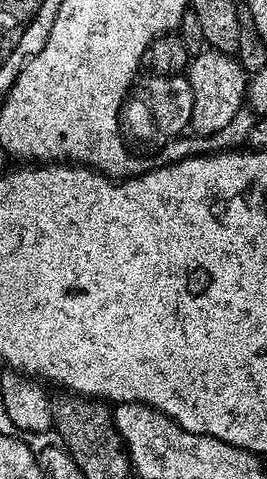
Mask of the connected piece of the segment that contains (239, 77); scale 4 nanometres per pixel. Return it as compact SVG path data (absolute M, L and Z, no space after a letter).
M201 50L191 57L186 69L190 90L194 90L191 131L197 136L213 136L235 121L246 104L245 65L235 55L215 50Z

